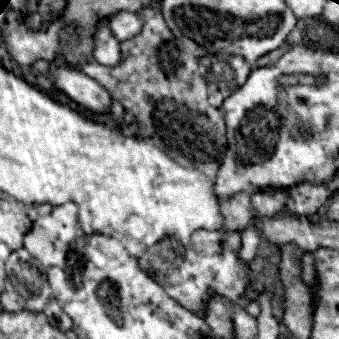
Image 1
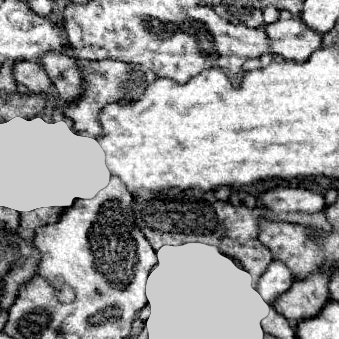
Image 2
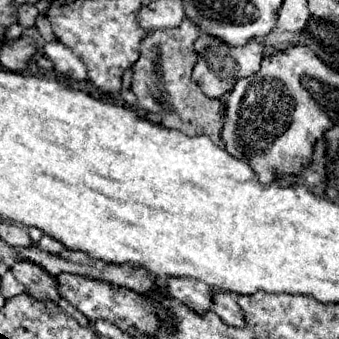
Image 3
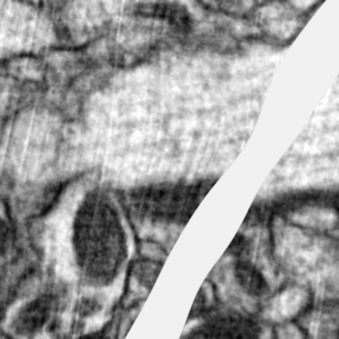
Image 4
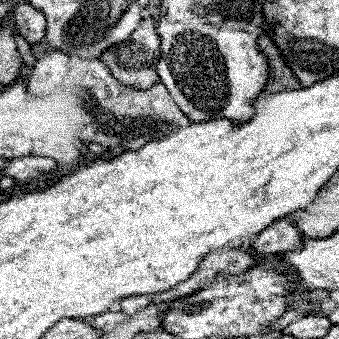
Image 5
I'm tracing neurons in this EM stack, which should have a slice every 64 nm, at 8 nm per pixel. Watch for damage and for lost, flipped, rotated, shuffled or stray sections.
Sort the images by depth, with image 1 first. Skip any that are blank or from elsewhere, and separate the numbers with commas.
1, 2, 4, 5, 3

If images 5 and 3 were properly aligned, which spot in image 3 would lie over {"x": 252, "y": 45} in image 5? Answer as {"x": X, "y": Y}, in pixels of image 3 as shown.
{"x": 316, "y": 139}

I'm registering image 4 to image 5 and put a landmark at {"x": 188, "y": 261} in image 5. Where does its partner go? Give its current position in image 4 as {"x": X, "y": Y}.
{"x": 155, "y": 60}

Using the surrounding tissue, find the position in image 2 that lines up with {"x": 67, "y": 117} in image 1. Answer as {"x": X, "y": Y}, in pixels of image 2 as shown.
{"x": 285, "y": 163}

